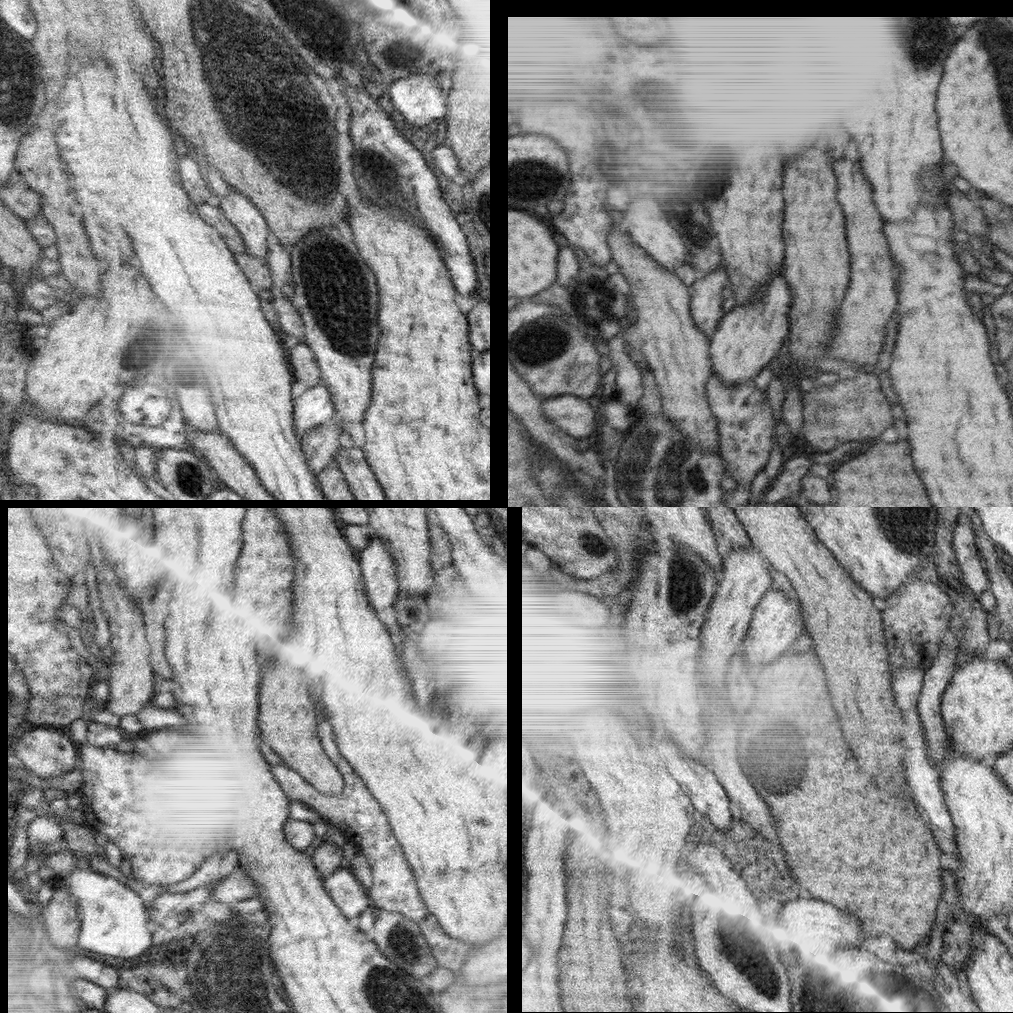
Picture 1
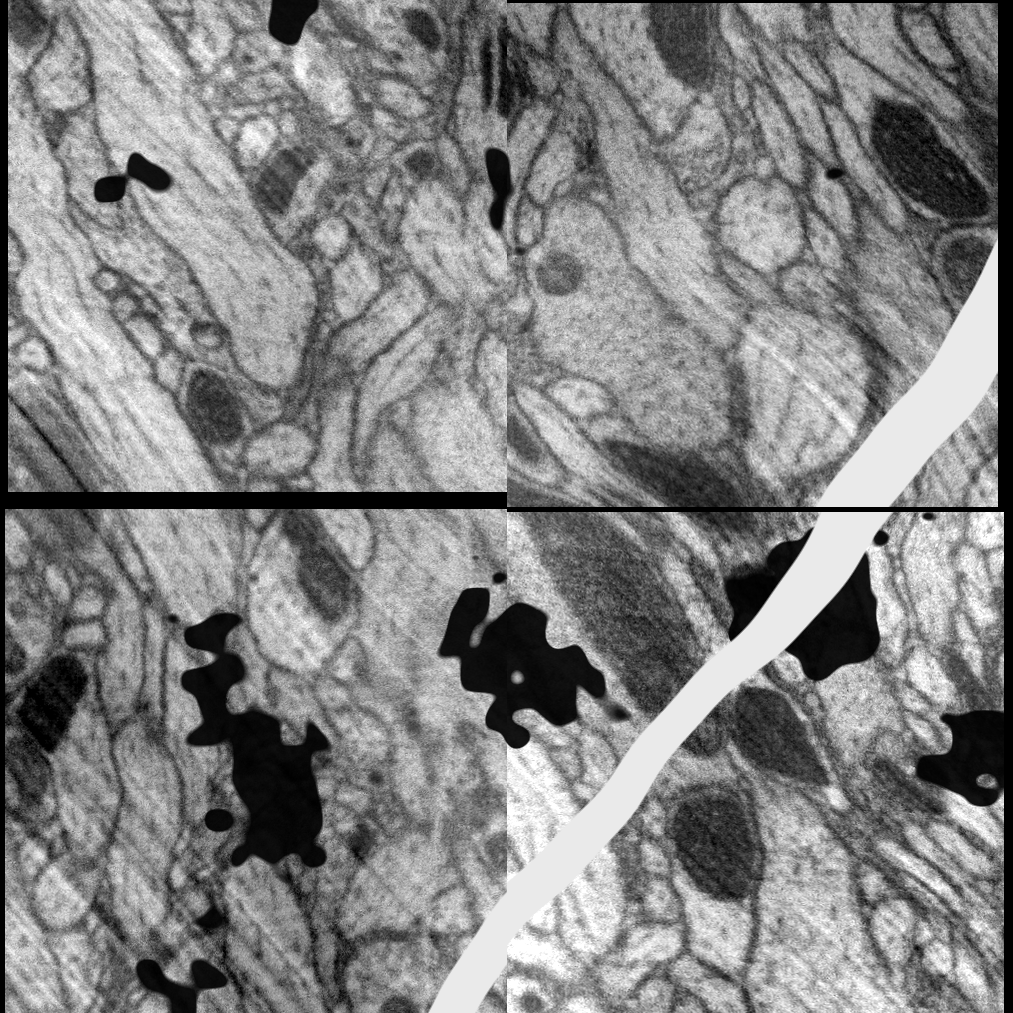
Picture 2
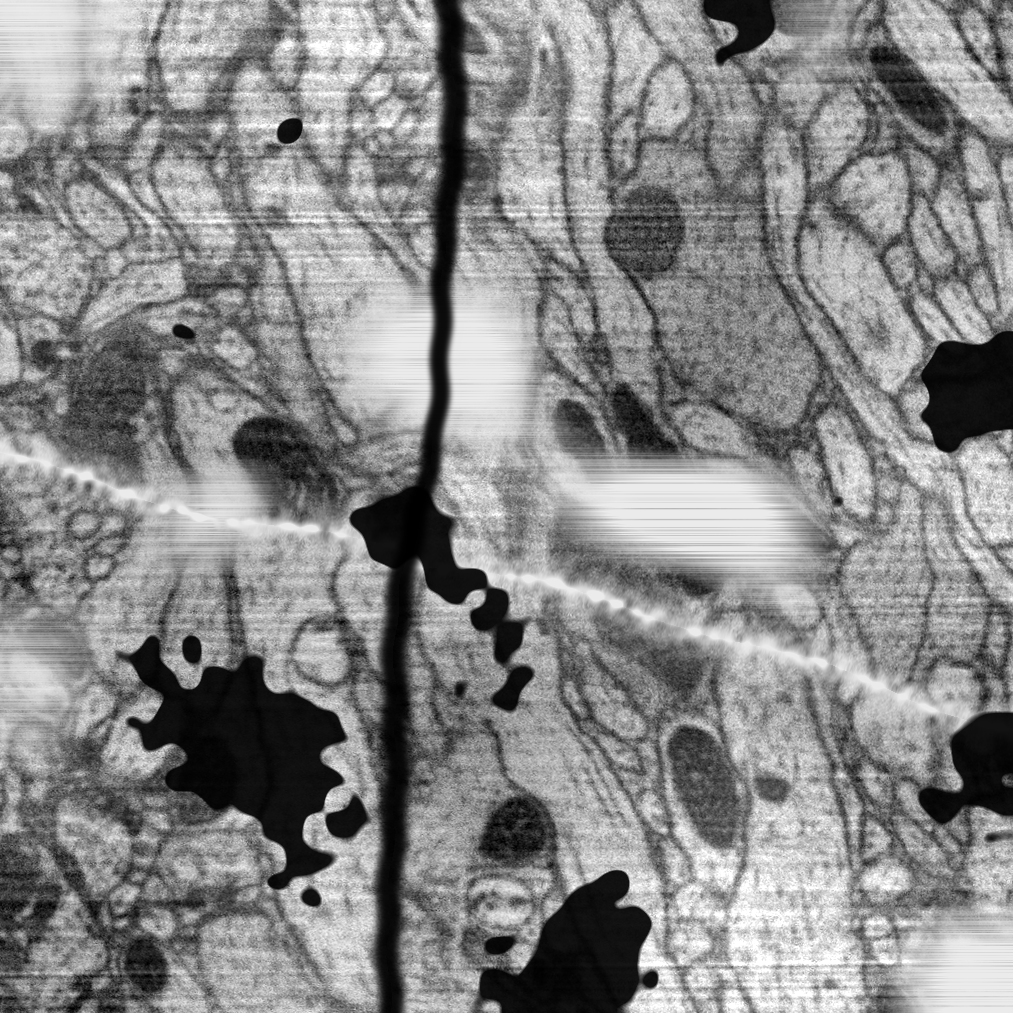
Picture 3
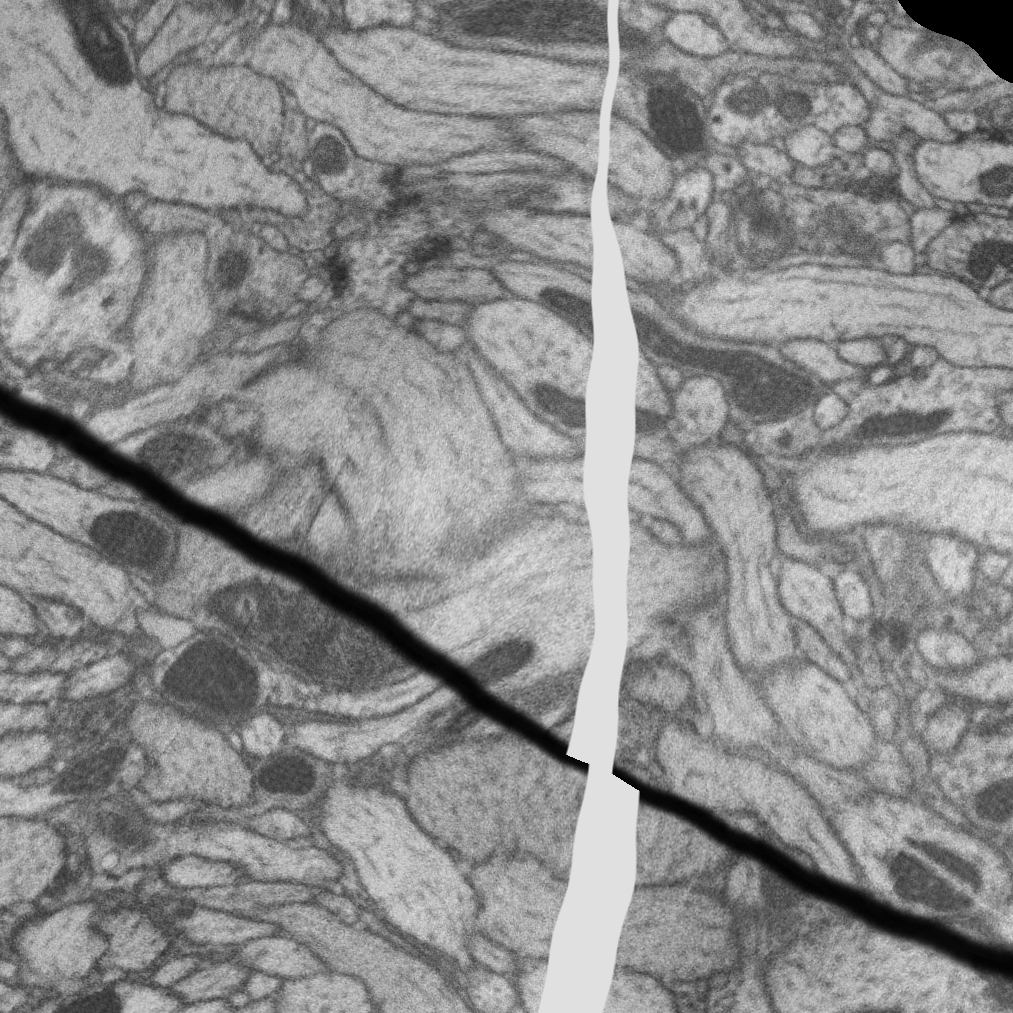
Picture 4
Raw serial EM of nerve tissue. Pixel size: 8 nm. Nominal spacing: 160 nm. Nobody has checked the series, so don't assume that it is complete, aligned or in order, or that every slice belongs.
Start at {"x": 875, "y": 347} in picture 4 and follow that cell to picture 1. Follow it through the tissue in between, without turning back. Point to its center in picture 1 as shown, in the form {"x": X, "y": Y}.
{"x": 343, "y": 890}

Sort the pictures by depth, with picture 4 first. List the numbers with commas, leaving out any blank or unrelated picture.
4, 2, 1, 3

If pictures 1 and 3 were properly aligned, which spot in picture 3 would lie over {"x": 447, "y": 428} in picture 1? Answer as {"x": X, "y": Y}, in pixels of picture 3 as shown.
{"x": 812, "y": 948}

